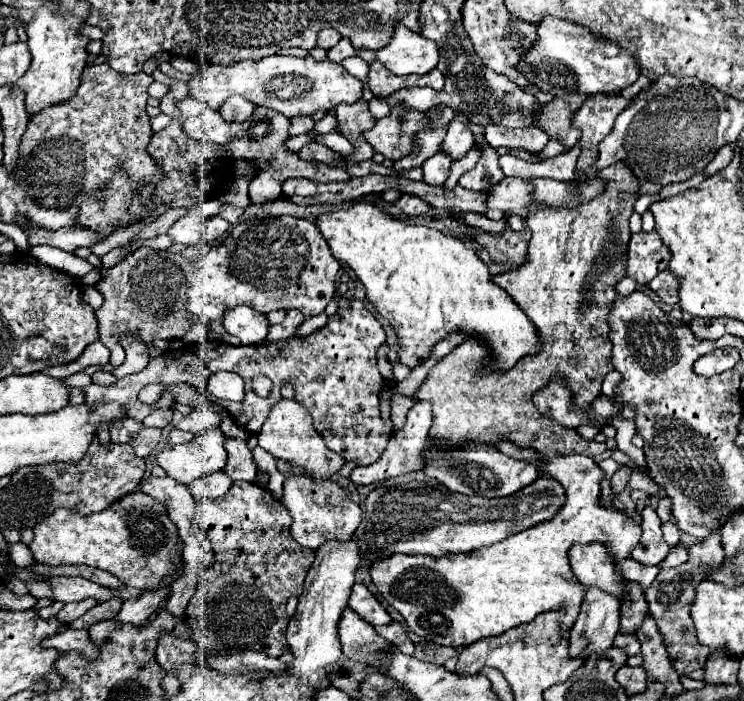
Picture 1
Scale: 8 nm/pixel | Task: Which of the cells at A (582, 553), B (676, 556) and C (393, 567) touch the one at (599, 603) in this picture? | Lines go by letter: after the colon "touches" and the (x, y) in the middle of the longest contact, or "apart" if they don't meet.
A: touches (604, 591)
B: apart
C: touches (579, 609)

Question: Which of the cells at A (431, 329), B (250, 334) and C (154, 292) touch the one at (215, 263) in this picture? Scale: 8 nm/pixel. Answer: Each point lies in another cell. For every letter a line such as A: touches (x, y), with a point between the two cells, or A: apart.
A: touches (327, 243)
B: touches (245, 305)
C: touches (185, 307)

